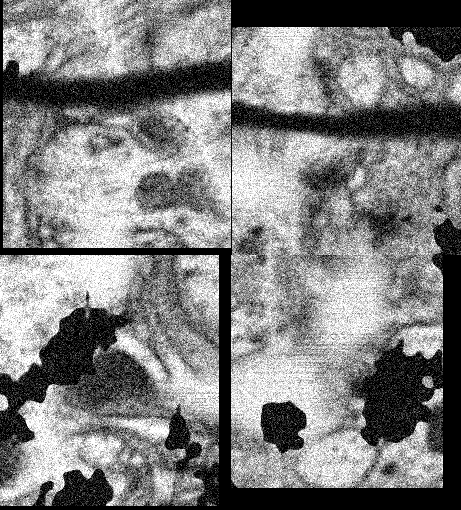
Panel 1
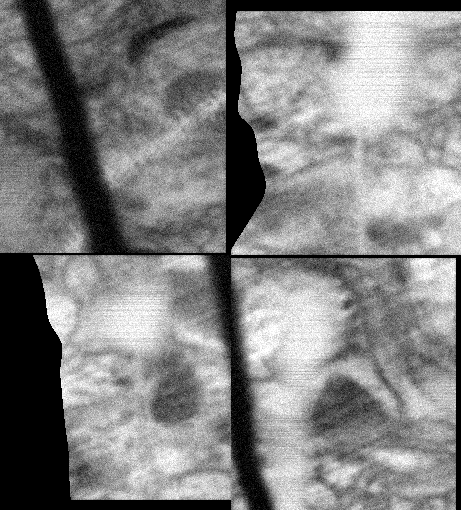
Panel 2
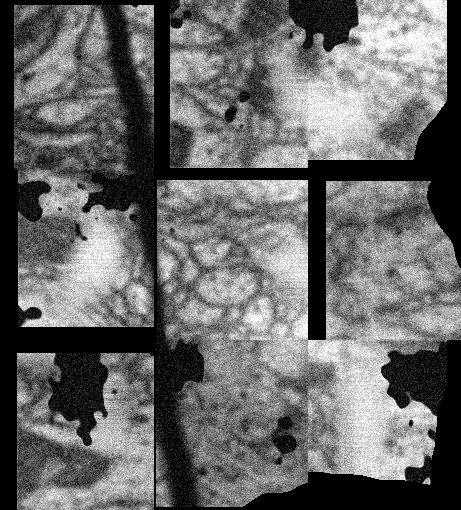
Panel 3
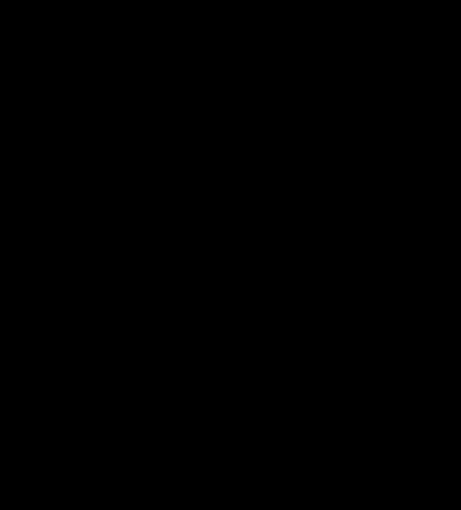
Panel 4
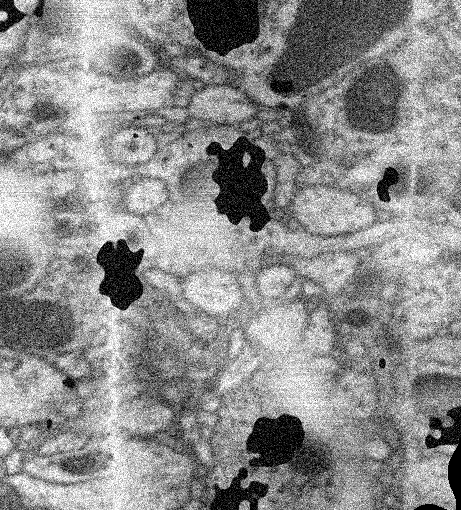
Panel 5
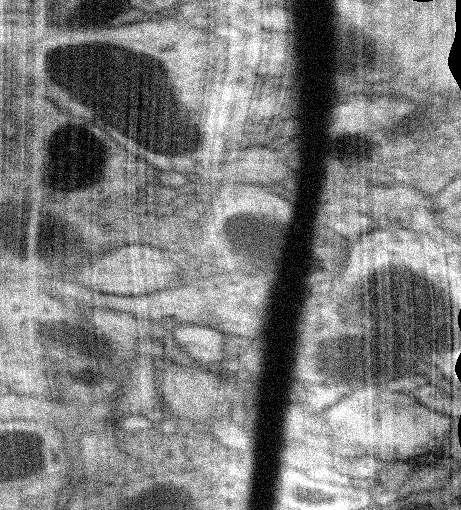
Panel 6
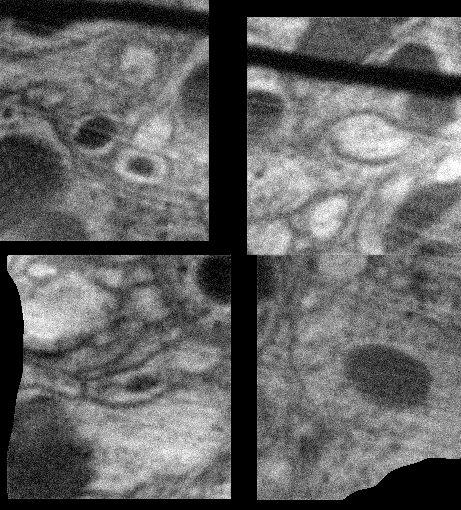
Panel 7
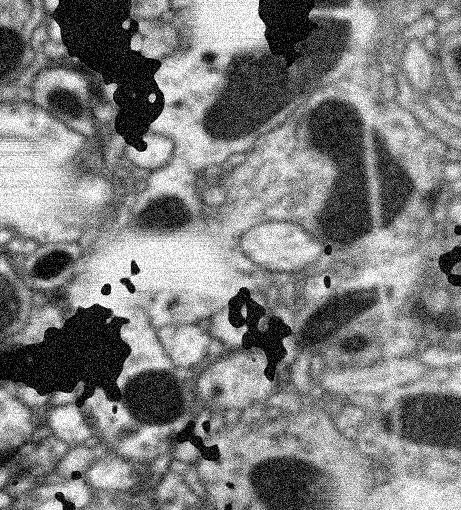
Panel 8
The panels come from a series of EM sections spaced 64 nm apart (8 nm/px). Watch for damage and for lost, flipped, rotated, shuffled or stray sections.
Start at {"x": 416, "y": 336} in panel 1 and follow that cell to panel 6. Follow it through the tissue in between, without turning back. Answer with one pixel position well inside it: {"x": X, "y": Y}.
{"x": 254, "y": 165}

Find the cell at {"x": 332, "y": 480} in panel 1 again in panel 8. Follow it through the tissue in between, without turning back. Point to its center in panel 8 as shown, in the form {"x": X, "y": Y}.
{"x": 282, "y": 247}

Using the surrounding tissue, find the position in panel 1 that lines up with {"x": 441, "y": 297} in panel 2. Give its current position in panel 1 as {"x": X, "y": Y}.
{"x": 210, "y": 264}

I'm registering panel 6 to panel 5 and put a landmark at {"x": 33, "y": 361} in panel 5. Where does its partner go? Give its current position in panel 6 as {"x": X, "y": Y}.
{"x": 360, "y": 395}

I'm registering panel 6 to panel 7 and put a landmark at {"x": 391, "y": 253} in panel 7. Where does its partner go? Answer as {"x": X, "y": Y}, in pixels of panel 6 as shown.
{"x": 125, "y": 374}

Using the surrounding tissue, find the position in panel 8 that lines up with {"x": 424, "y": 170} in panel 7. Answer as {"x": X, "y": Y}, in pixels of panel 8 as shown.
{"x": 342, "y": 277}

